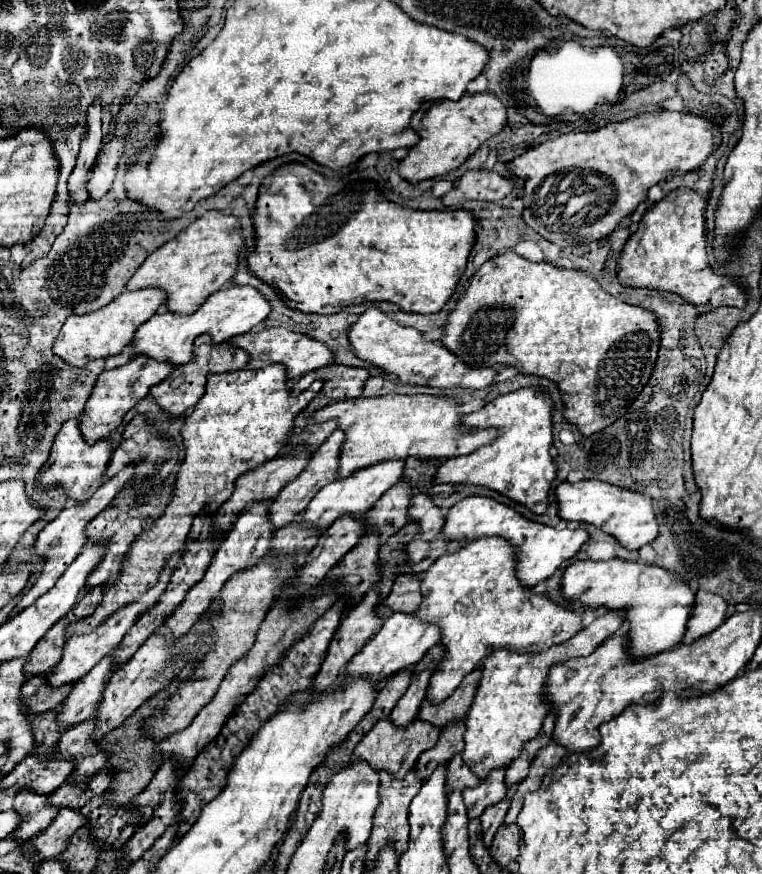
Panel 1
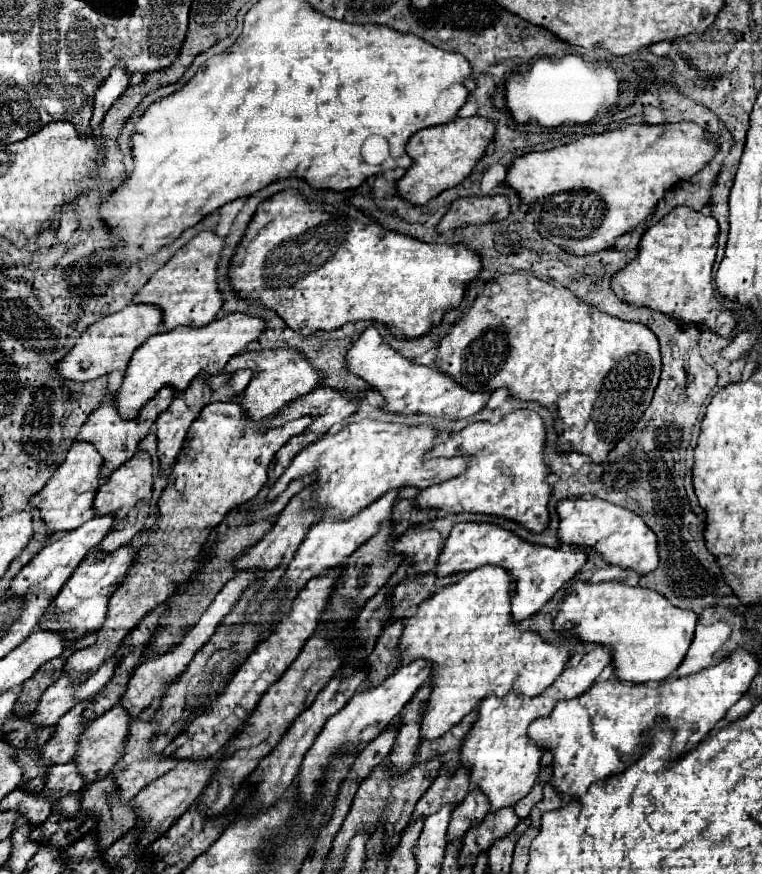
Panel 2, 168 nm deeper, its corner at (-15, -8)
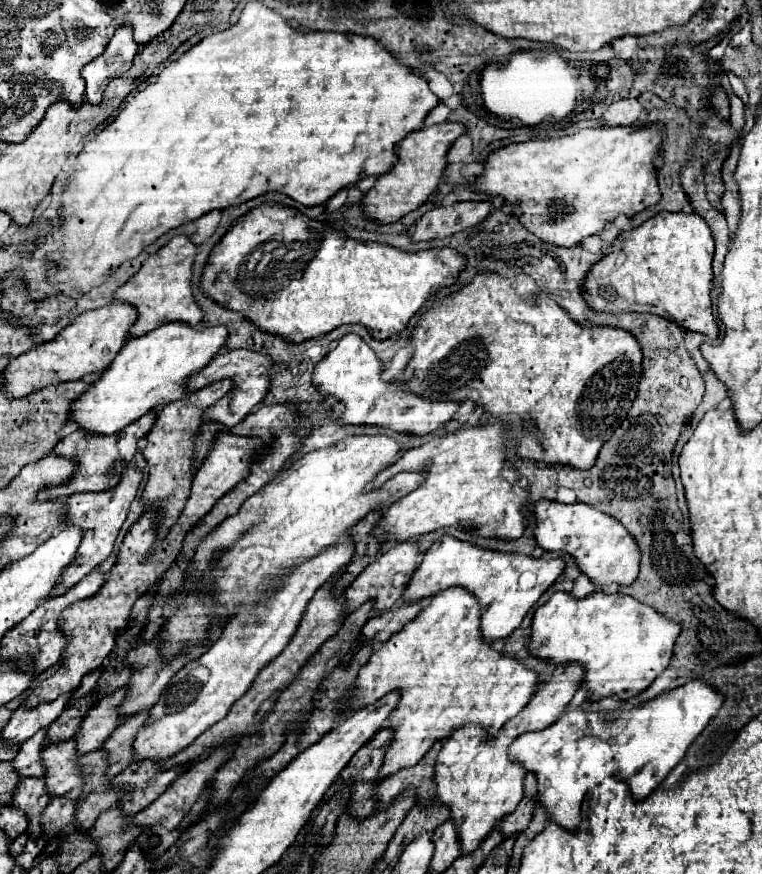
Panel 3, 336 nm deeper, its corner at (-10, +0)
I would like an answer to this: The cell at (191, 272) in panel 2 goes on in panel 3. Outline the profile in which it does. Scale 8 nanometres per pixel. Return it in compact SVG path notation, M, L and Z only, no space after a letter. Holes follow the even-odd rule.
M177 235L163 249L151 255L141 265L141 269L127 281L127 285L117 289L115 299L133 305L139 315L135 325L129 329L131 337L145 335L155 327L171 321L187 321L187 325L195 325L195 327L201 323L203 315L197 303L193 301L193 293L191 293L191 267L195 253L197 247L191 243L191 239Z

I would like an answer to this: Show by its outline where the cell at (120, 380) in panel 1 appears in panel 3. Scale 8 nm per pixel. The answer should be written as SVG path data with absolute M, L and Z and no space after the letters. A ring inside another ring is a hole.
M155 411L143 415L133 425L129 425L109 437L85 435L81 431L75 431L69 437L65 437L63 441L59 441L59 455L69 457L77 465L75 477L71 477L71 481L67 481L67 485L59 485L59 489L47 489L47 493L39 493L39 501L43 501L43 497L69 497L73 493L113 489L119 483L119 477L123 475L125 465L133 459L133 455L137 451L137 443L151 431L153 423L155 423ZM117 439L119 439L119 445L117 445Z

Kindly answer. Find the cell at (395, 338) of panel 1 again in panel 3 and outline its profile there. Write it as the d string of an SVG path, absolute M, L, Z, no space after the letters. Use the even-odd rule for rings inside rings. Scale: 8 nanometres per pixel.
M345 335L333 351L323 357L323 361L313 371L313 385L325 397L333 397L345 405L339 425L373 425L387 427L395 433L407 433L415 437L423 437L435 433L443 423L447 423L453 413L459 409L459 403L439 401L431 403L415 393L407 393L401 383L385 383L381 381L381 361L369 349L367 343L359 339L359 335Z

